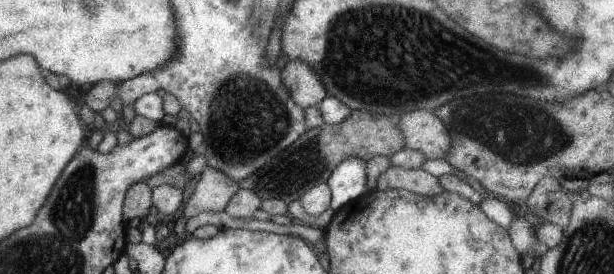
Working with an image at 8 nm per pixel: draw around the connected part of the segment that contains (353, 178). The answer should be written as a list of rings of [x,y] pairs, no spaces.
[[[350,157],[340,164],[326,183],[333,192],[330,213],[345,208],[348,203],[360,198],[366,190],[366,163]]]

